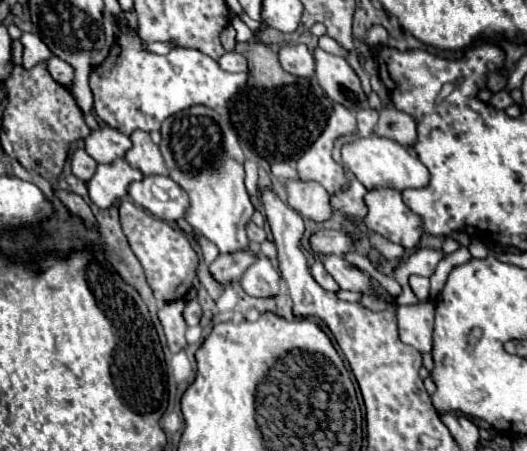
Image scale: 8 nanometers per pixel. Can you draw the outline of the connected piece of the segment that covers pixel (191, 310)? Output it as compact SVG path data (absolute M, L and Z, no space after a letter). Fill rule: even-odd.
M189 300L185 306L185 322L189 326L197 326L201 320L201 306L197 300Z

